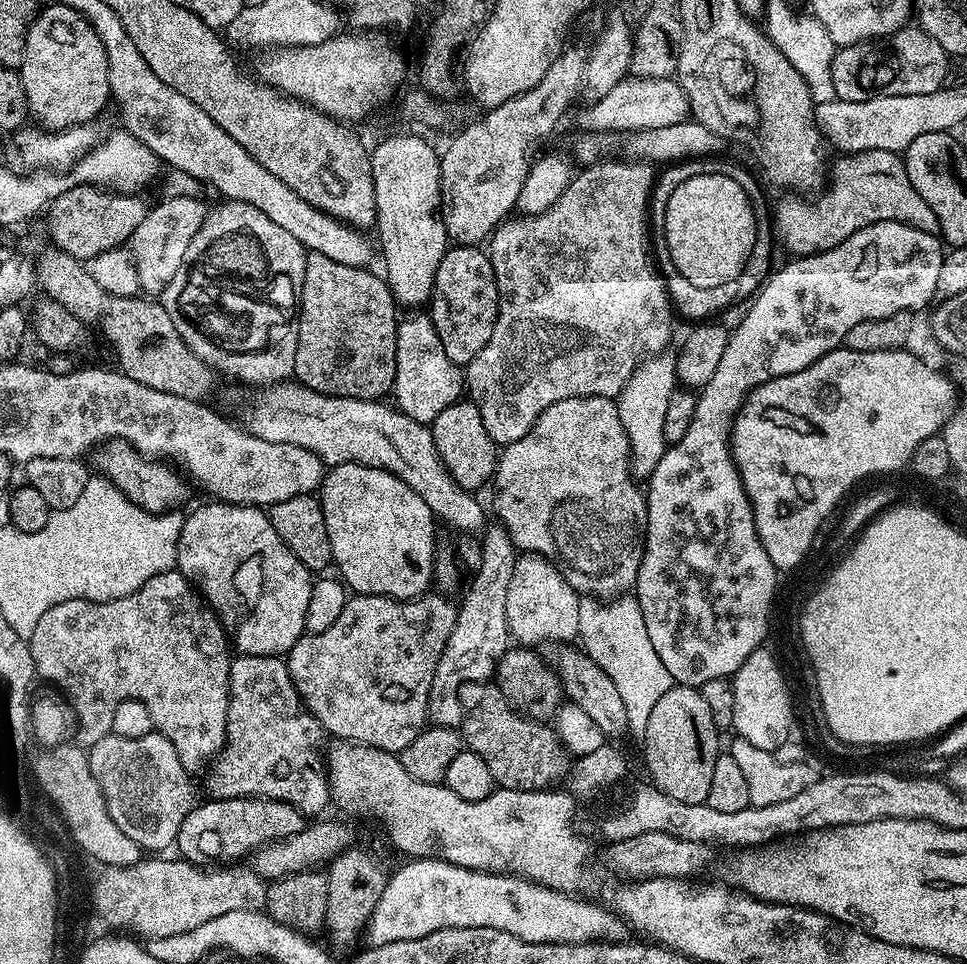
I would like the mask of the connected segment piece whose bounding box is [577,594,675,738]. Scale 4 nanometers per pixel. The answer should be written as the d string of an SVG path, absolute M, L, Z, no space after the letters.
M630 594L622 596L621 600L609 602L597 597L581 597L577 637L581 640L581 649L596 665L605 670L617 687L618 694L625 703L627 733L642 738L655 703L674 687L675 681L650 641L640 603Z

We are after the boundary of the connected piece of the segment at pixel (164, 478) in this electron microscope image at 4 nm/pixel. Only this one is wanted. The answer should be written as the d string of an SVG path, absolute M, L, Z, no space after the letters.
M105 442L99 445L95 449L95 456L96 464L100 467L97 469L132 502L145 508L147 512L162 513L175 509L180 506L176 504L182 503L188 496L189 481L171 463L163 459L146 457L137 448L125 446L120 442Z

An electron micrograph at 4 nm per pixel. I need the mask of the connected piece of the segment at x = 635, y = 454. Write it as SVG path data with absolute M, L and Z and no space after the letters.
M656 354L638 365L620 392L618 414L628 435L630 463L637 477L651 476L654 466L658 466L658 462L664 457L666 441L662 425L666 418L666 406L670 403L670 394L674 394L677 387L675 355Z

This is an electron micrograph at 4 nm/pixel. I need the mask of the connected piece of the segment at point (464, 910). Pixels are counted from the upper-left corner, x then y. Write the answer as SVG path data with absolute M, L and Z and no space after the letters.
M412 858L407 862L409 864L402 865L397 872L393 871L389 875L386 890L382 890L382 898L378 898L378 906L374 906L374 914L366 929L367 943L373 948L386 946L386 942L426 938L426 934L434 934L434 930L443 928L493 928L502 930L506 934L514 934L514 938L519 940L541 946L620 942L627 937L624 935L630 932L629 925L603 903L591 904L588 900L580 900L584 898L579 895L547 888L532 880L526 880L523 876L479 872L445 860Z

